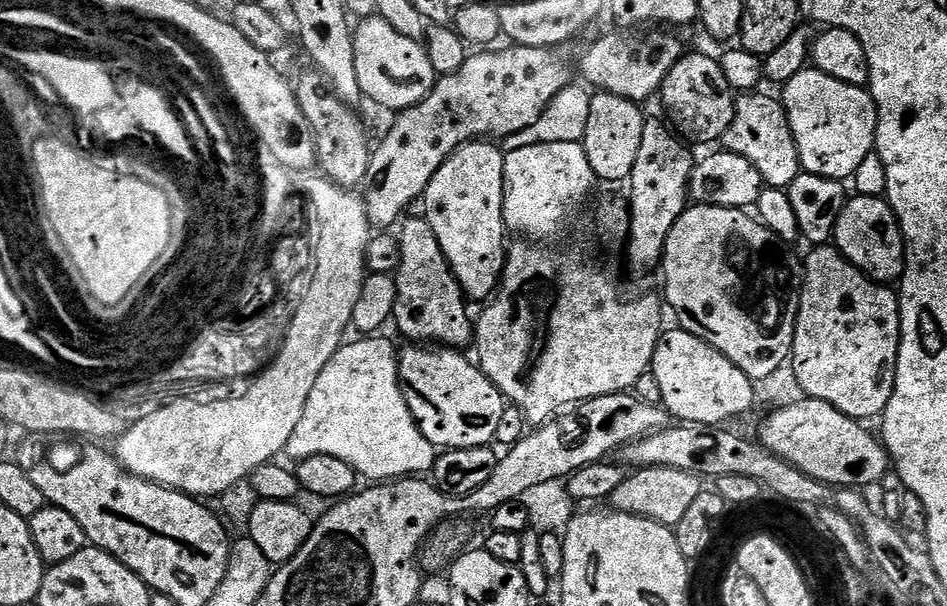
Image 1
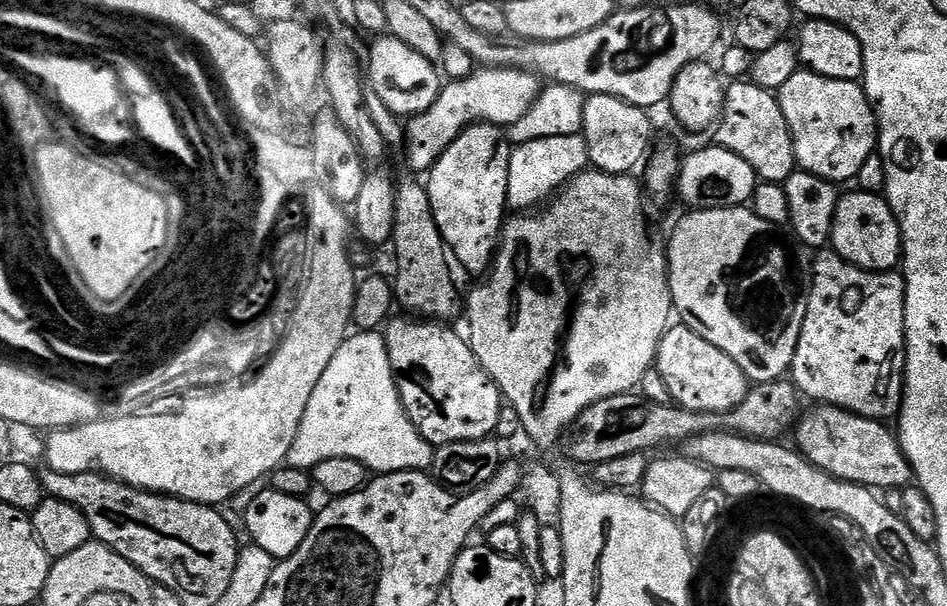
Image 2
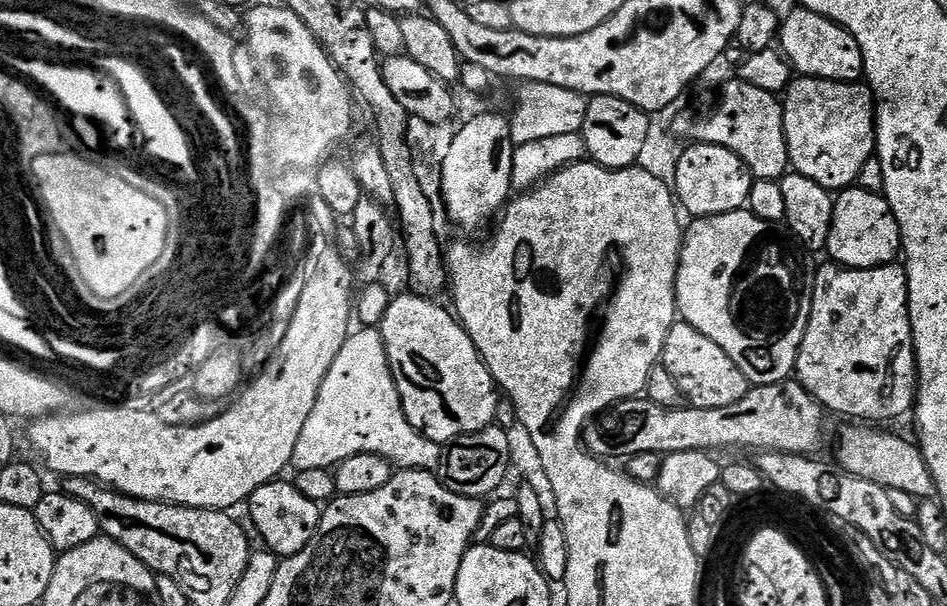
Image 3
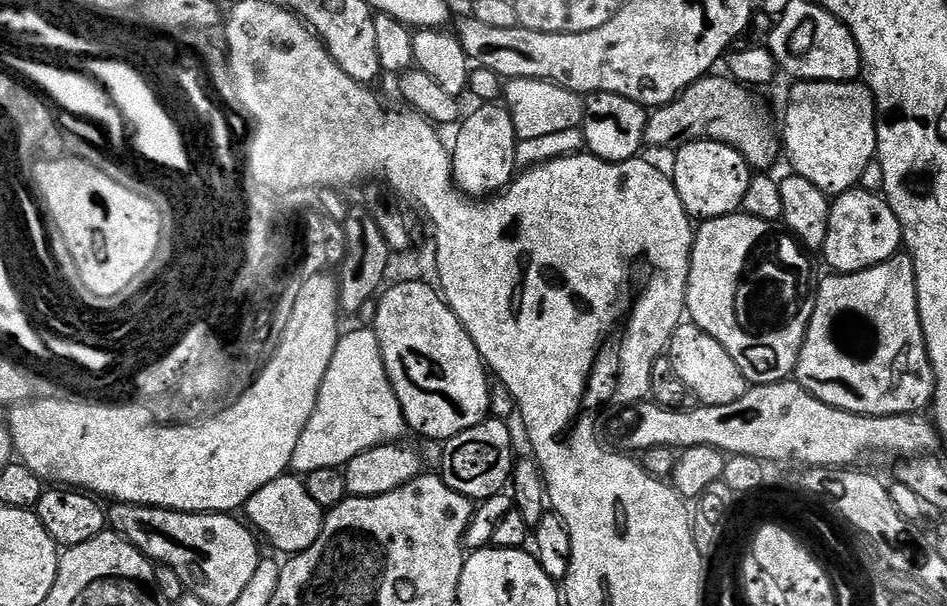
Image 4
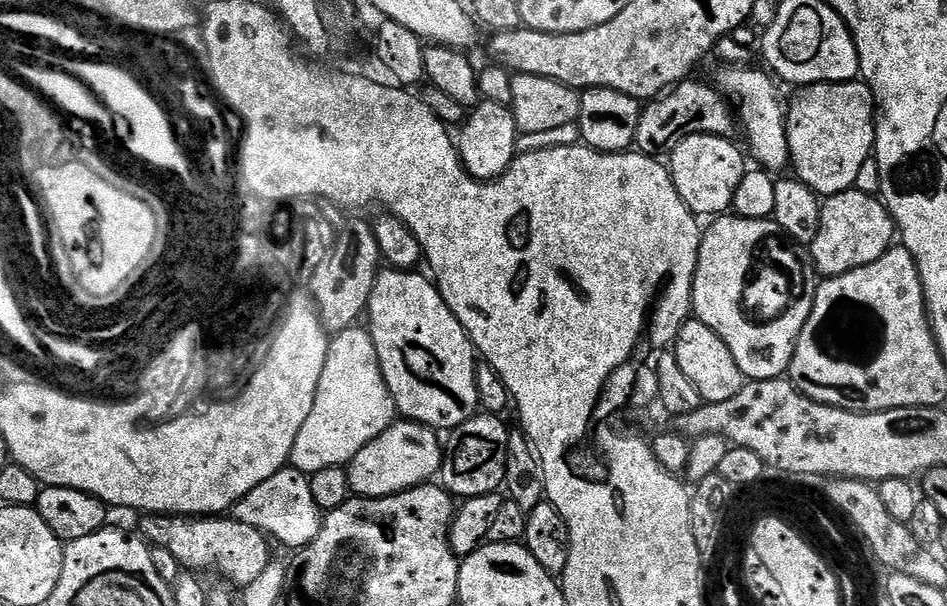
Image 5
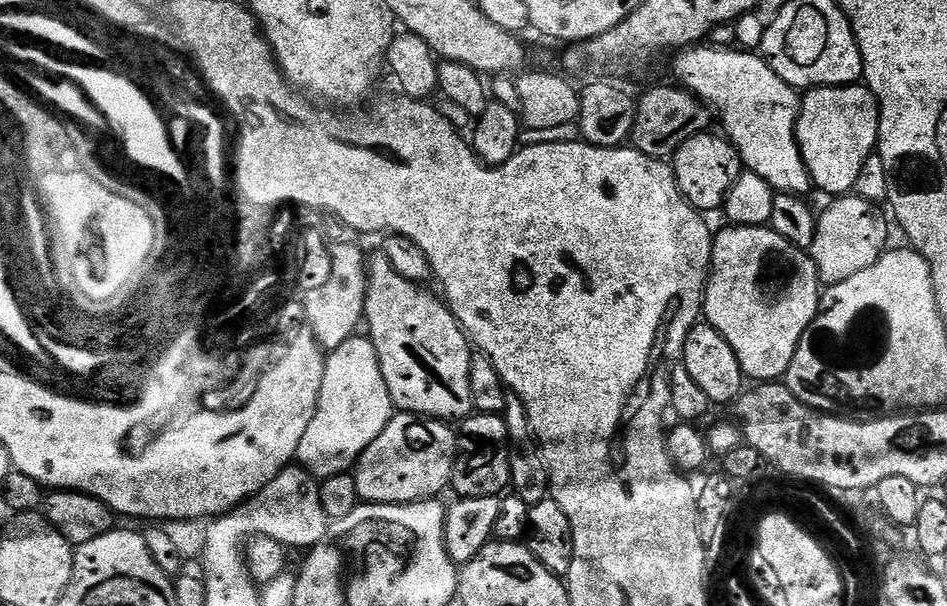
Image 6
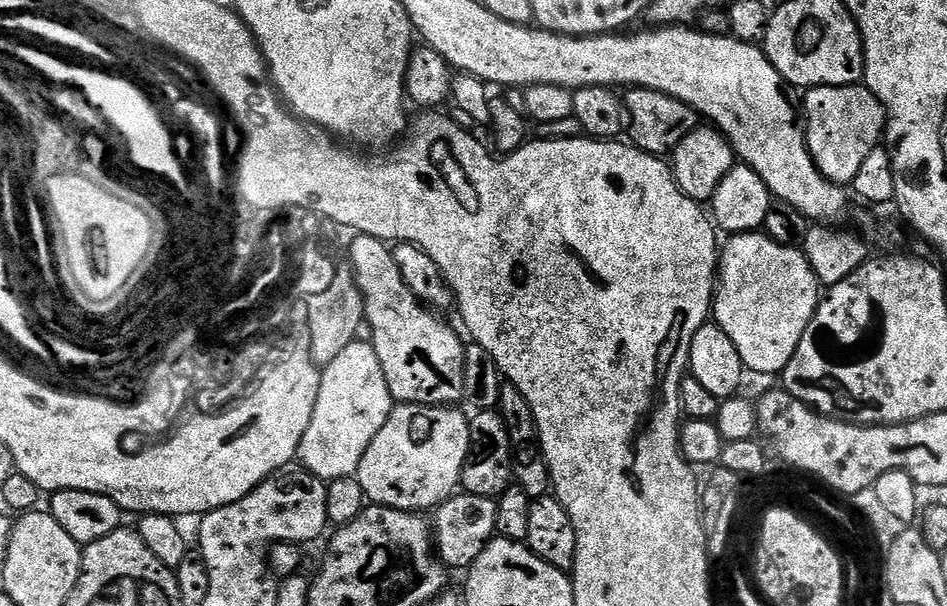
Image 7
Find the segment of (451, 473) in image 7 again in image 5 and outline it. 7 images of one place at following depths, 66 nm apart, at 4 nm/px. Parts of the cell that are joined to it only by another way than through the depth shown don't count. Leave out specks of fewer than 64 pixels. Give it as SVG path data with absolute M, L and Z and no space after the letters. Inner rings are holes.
M401 419L392 423L386 431L378 434L378 438L362 446L362 450L354 454L352 463L347 465L353 493L365 500L373 500L429 483L444 462L442 440L436 436L439 435L433 429L412 420Z

